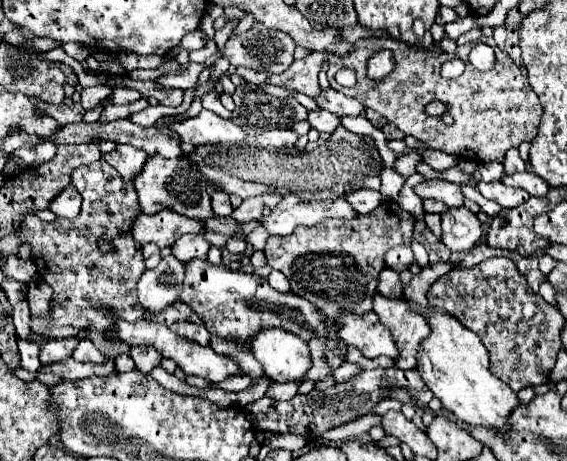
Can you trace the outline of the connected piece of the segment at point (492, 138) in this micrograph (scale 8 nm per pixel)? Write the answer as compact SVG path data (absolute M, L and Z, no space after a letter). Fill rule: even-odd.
M366 37L358 41L358 49L348 55L348 59L336 59L330 57L328 63L328 81L330 85L354 99L358 99L364 107L370 107L384 115L388 123L396 125L404 135L412 135L424 143L428 143L434 149L442 149L452 155L460 157L472 157L478 161L504 161L504 155L510 147L518 147L522 141L532 141L538 133L542 107L532 91L522 67L518 67L508 55L502 53L502 49L496 47L492 37L480 37L482 43L490 45L496 55L496 63L490 71L478 71L470 61L468 53L472 51L474 43L460 45L456 53L442 53L436 55L430 49L416 49L408 47L404 43L396 43L388 37ZM388 49L394 55L394 71L386 75L380 81L372 81L366 75L366 61L382 51ZM450 59L462 59L466 69L458 79L444 79L440 75L440 67L444 61ZM342 67L354 67L358 75L358 83L352 89L346 89L336 83L334 75ZM430 101L444 101L448 113L454 117L454 125L448 127L440 121L440 117L428 117L424 113L424 107Z

